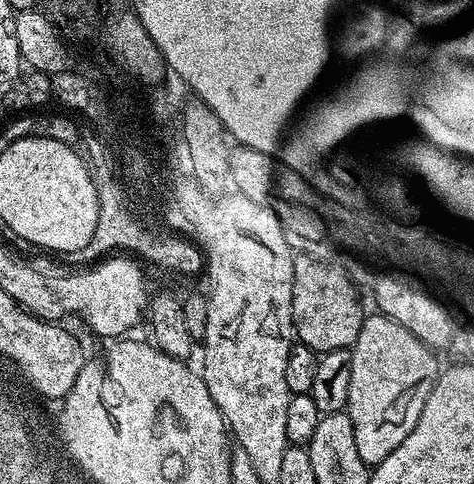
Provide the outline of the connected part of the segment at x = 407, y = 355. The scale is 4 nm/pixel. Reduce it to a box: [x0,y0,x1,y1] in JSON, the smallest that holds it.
[346,318,434,465]

